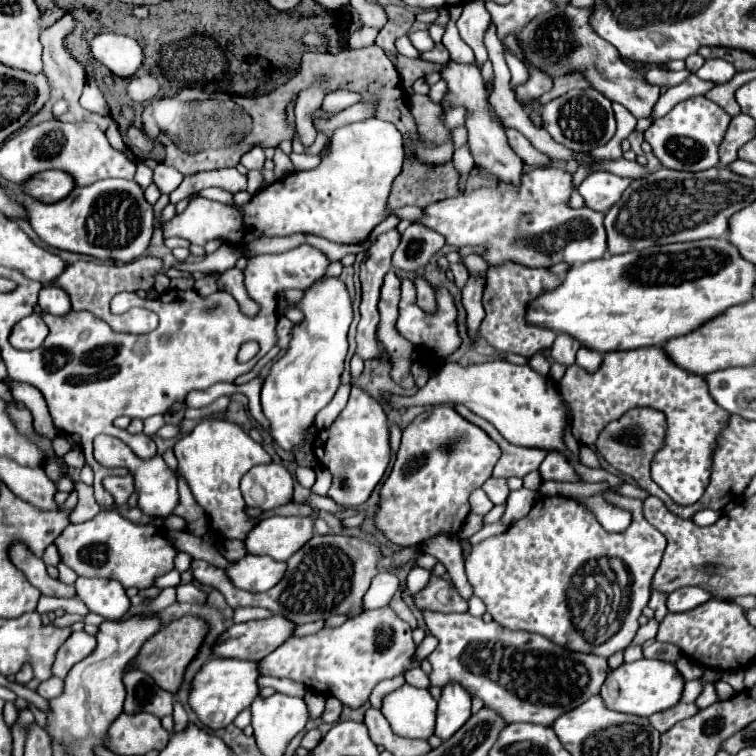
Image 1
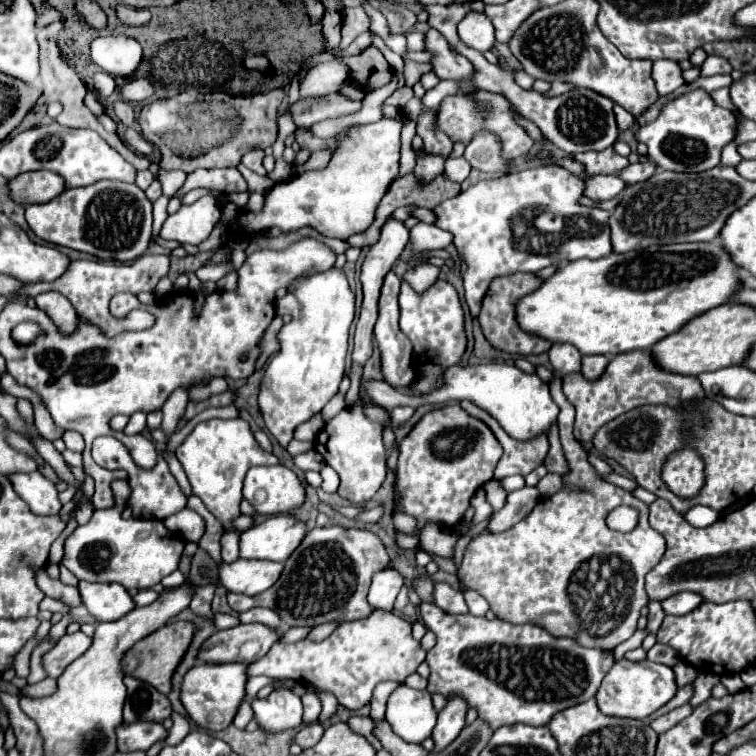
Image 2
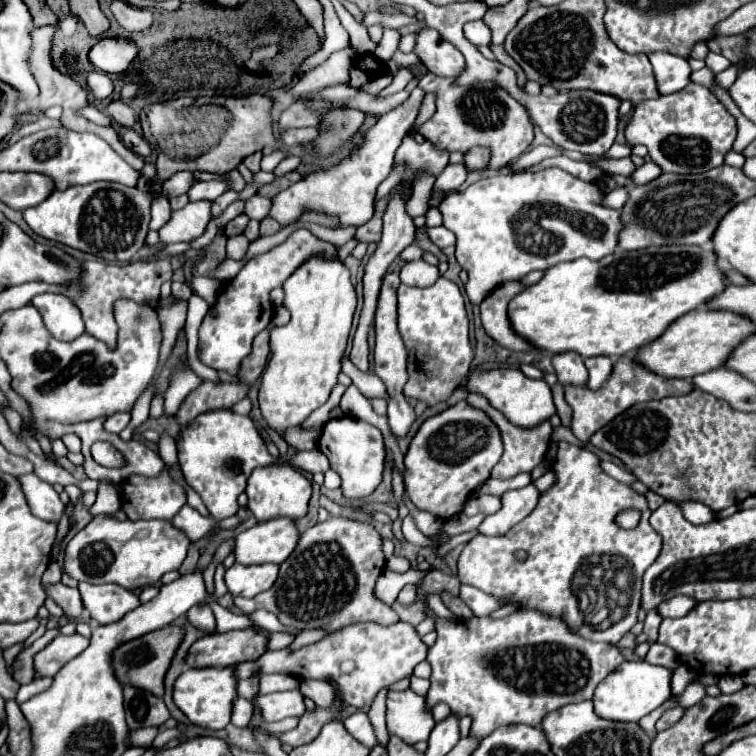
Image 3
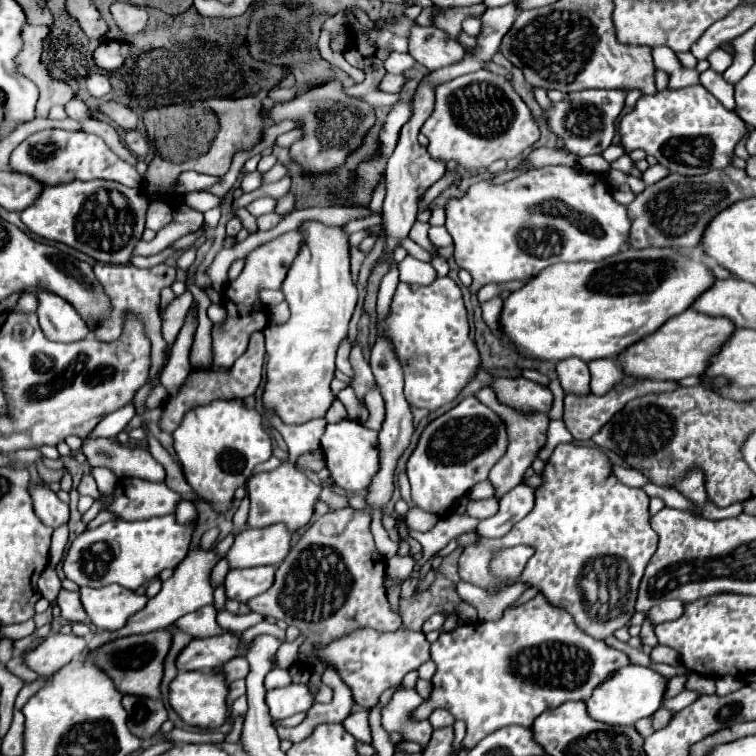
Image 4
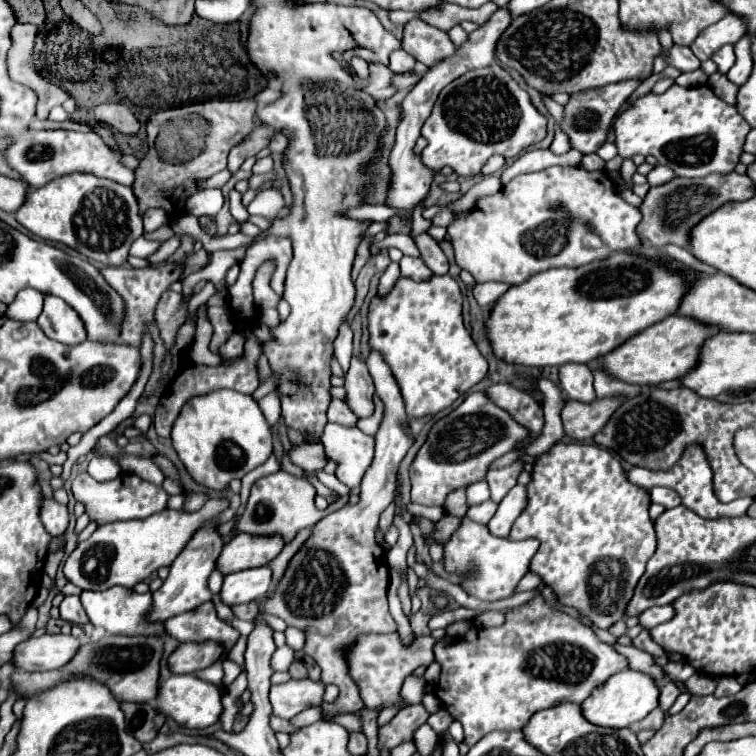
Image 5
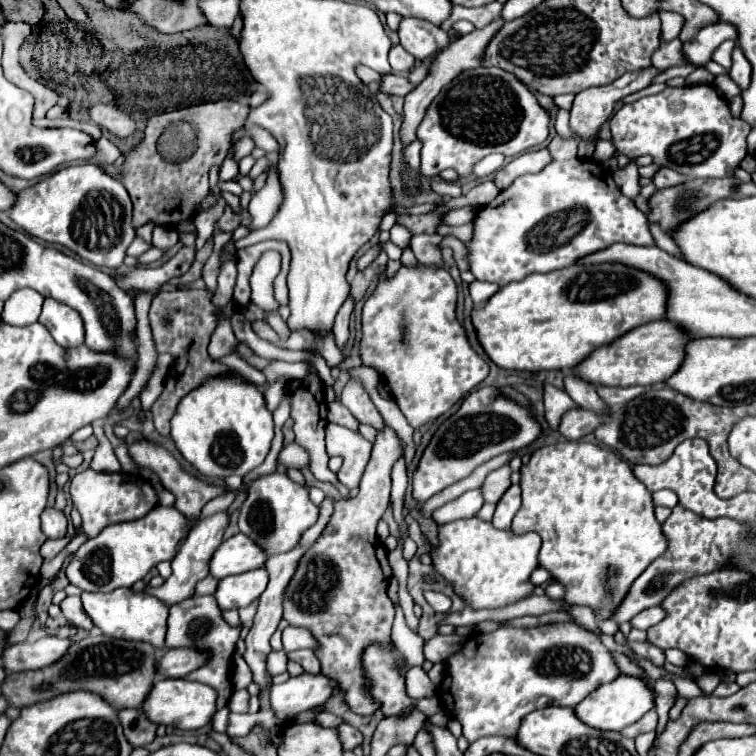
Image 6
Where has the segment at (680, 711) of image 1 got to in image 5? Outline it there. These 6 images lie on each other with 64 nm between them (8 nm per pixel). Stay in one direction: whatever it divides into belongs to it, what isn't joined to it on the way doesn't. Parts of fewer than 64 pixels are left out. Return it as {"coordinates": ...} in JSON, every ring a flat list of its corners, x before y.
{"coordinates":[[656,708,656,710,652,710,652,714,648,714,646,718,642,718,640,722,636,722,636,724,632,724,630,726,630,730,632,732,640,732,640,730,644,730,644,728,650,728,650,730,658,730,660,726,662,726,662,722,664,722,664,714,662,714,662,710,660,708]]}

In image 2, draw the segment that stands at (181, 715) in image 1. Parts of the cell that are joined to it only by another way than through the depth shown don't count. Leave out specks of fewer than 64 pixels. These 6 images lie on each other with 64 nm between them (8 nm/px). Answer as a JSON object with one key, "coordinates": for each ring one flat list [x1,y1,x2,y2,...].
{"coordinates":[[176,712,172,714,172,720,174,720,174,726,172,726,170,732,168,732,166,744,176,746,176,744,180,744,180,740,190,732,190,724,188,724,188,720,186,720,184,716,178,716]]}

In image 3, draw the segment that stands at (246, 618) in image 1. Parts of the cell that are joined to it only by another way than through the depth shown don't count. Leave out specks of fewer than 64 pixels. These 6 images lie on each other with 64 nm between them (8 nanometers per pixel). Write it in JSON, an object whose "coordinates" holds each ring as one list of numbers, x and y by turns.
{"coordinates":[[256,610,250,614,252,622,266,628,268,632,282,632,284,626,278,622,278,618,272,614,272,612,266,612,266,610]]}

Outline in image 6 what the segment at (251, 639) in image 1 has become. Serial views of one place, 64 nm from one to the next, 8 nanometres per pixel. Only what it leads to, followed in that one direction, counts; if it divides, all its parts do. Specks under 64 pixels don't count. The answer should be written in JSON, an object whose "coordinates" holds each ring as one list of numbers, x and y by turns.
{"coordinates":[[168,650,160,660,158,660,158,674,162,676,170,676,170,678,184,678,186,674,190,674,192,670,200,668,206,662,204,654,200,654,198,650]]}

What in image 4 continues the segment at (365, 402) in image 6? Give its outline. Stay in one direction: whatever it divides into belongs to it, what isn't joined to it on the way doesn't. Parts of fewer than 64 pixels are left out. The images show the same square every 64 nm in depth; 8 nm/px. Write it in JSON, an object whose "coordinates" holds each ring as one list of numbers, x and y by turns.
{"coordinates":[[354,344,354,350,350,352,350,364,352,364,352,370,354,370,354,376,352,376,348,386,354,390,358,402,364,404,366,392,370,392,376,384,374,384,374,376,370,372,368,362,362,358,362,350,360,350,358,344]]}

